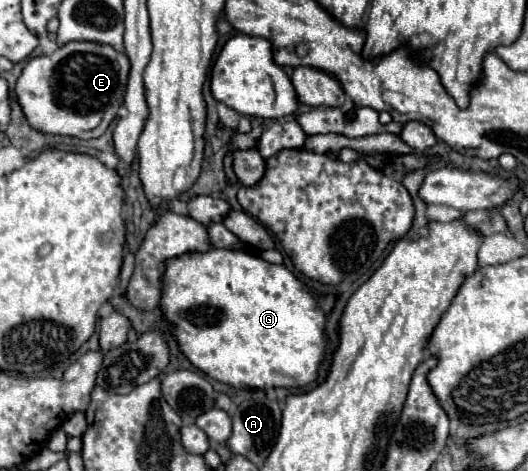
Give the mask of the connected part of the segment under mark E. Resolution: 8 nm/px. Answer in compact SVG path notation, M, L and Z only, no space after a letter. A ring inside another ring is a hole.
M71 41L59 47L53 55L33 57L17 81L17 99L27 113L27 119L41 133L71 135L79 139L93 139L105 133L105 117L117 115L123 103L129 59L125 53L115 51L111 45L93 41Z

